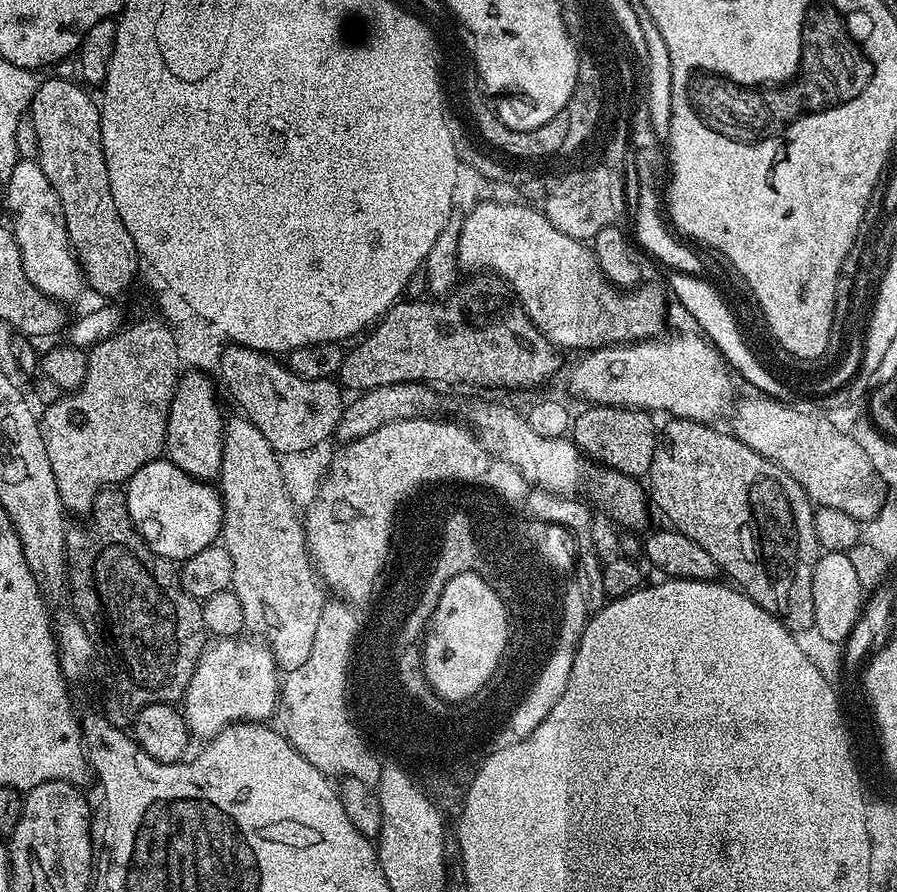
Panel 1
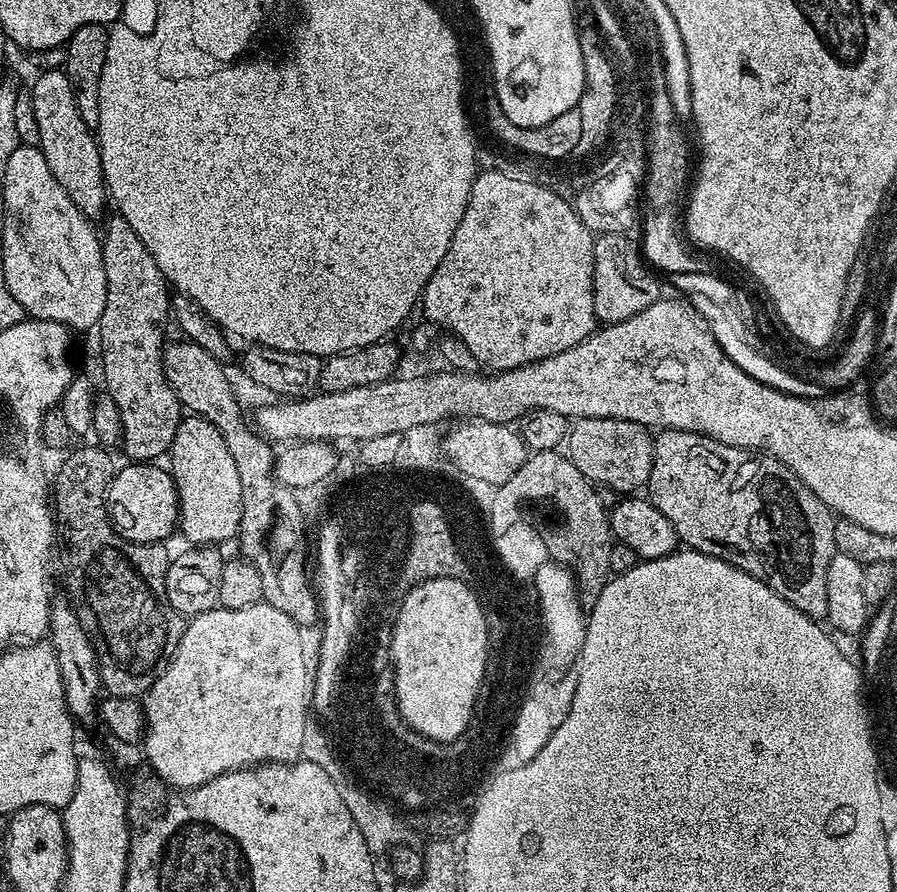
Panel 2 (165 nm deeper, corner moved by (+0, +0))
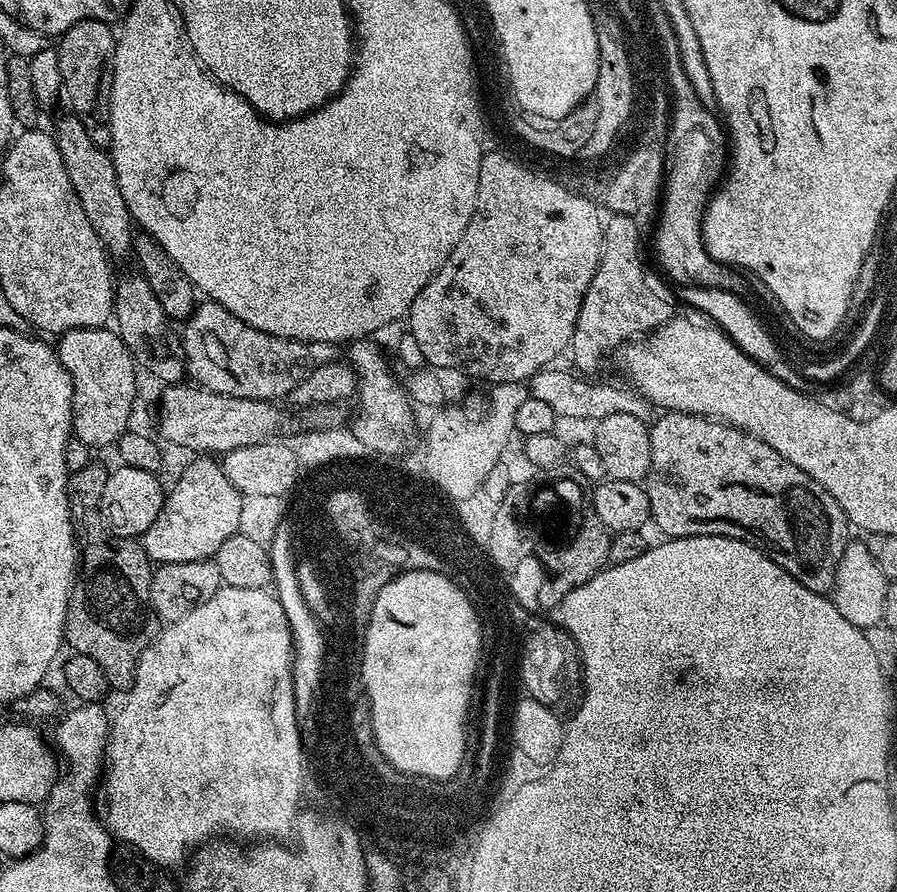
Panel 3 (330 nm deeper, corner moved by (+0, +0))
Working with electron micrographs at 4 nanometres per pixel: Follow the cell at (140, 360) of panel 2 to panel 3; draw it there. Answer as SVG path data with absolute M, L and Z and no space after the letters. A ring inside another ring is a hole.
M67 115L57 122L54 135L58 150L62 154L62 162L66 166L66 174L70 174L70 186L74 186L82 202L82 210L86 210L86 218L90 218L105 249L113 257L127 257L132 251L134 221L126 206L126 198L122 198L122 189L118 187L118 174L114 170L114 162L105 149L94 146L79 116Z

